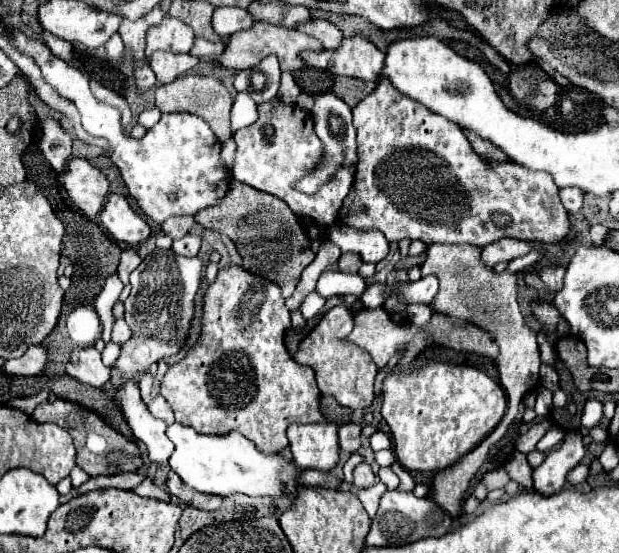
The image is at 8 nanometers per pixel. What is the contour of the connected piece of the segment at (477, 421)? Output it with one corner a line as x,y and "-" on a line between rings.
409,363
405,369
399,369
397,373
391,371
383,383
383,419
387,421
387,425
391,427
391,435
393,435
393,451
395,451
395,457
397,461
407,469
407,471
443,471
451,465
455,465
465,453
469,453
471,449
475,449
497,425
499,421
503,419
505,415
505,393
501,389
499,383
493,383
489,377
483,375
483,373
472,366
461,365
460,368
453,367
453,365
447,365
447,363
427,363
427,365
419,365
419,363

